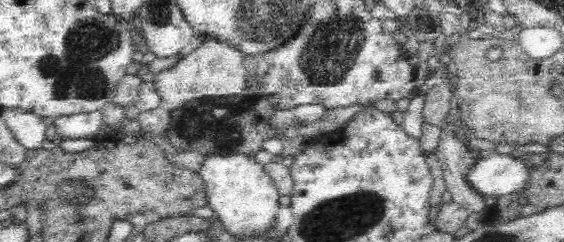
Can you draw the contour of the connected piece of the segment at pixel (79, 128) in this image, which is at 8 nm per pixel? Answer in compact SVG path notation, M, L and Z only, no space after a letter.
M101 110L56 117L56 140L92 138L104 124Z

